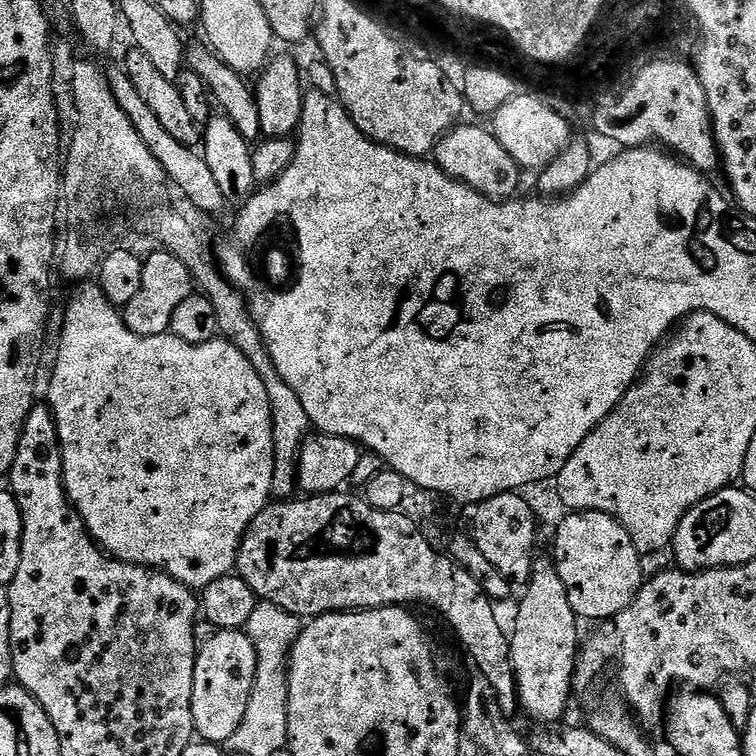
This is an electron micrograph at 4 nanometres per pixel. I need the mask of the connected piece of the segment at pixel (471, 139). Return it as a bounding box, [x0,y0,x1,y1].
[434,124,522,201]

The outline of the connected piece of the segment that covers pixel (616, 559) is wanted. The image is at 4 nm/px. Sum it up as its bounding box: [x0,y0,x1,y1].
[550,512,646,621]

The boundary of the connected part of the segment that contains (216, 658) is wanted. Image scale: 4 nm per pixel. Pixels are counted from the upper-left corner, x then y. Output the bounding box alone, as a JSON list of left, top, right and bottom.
[192,630,256,746]

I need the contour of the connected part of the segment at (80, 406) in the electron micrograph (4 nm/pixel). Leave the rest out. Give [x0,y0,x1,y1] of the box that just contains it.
[46,282,276,590]

